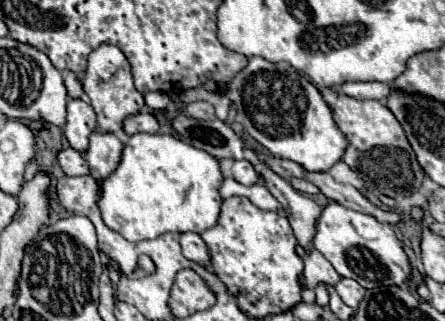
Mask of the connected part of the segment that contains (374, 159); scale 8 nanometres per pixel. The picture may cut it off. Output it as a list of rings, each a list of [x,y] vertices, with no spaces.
[[[338,95],[338,101],[334,105],[334,121],[350,141],[342,161],[350,169],[358,171],[364,181],[372,183],[380,193],[392,199],[408,197],[410,193],[420,189],[424,171],[416,161],[402,125],[386,105],[382,105],[380,101],[360,101],[354,97]]]

